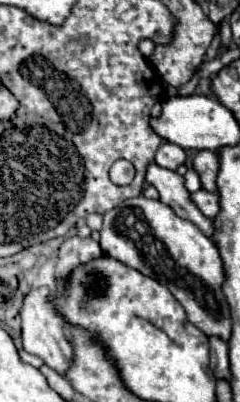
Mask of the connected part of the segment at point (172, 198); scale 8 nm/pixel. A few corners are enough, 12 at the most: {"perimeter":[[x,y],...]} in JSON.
{"perimeter":[[157,163],[147,165],[145,181],[175,215],[213,235],[207,219],[189,199],[181,175]]}

